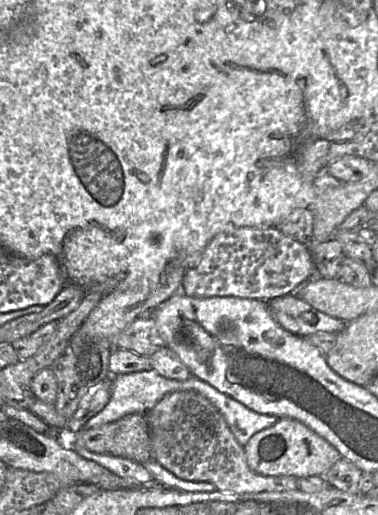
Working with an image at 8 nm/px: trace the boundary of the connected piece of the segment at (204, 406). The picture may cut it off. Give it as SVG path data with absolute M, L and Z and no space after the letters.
M195 391L165 395L146 412L152 460L186 481L208 482L221 492L258 493L298 489L298 478L260 475L247 464L245 449L238 443L218 409Z

